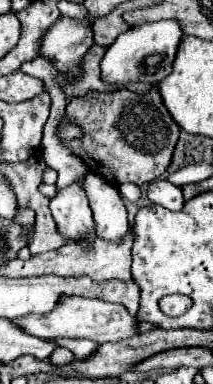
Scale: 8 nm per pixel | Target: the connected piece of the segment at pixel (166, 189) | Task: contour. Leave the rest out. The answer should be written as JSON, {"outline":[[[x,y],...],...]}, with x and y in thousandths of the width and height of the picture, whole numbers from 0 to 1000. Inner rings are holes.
{"outline":[[[746,464],[746,469],[728,469],[728,474],[700,479],[690,510],[700,510],[700,521],[718,531],[746,531],[746,536],[793,542],[793,547],[850,547],[859,531],[869,531],[850,490],[812,484],[803,474],[784,474],[765,464]]]}

